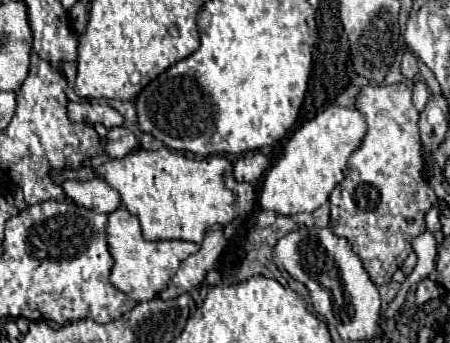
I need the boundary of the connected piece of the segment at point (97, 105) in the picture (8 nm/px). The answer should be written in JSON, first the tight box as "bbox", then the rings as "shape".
{"bbox":[86,102,122,128],"shape":[[[92,102],[86,122],[90,122],[90,124],[100,122],[106,128],[114,128],[114,126],[122,126],[122,116],[118,110],[114,110],[112,106],[108,106],[104,102]]]}

